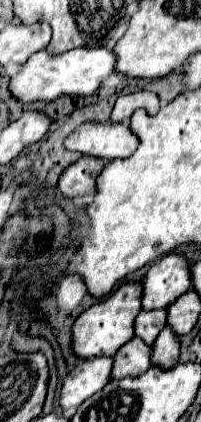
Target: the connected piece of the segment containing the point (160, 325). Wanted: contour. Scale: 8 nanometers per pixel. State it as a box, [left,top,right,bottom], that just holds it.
[135,308,167,344]

